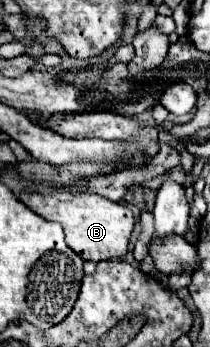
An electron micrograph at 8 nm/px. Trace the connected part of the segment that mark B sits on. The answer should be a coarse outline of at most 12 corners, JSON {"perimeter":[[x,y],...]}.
{"perimeter":[[21,194],[83,260],[127,254],[129,206],[99,194]]}

